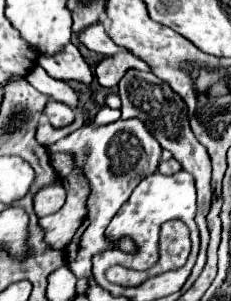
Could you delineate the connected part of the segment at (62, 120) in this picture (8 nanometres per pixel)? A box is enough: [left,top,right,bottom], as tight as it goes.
[45,101,75,127]

